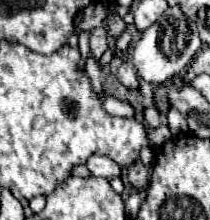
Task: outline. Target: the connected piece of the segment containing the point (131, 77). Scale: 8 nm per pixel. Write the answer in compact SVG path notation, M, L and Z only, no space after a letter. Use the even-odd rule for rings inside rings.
M131 62L123 64L117 72L117 80L129 88L129 90L139 90L141 88L141 78L137 78L137 72L135 72L135 66Z

